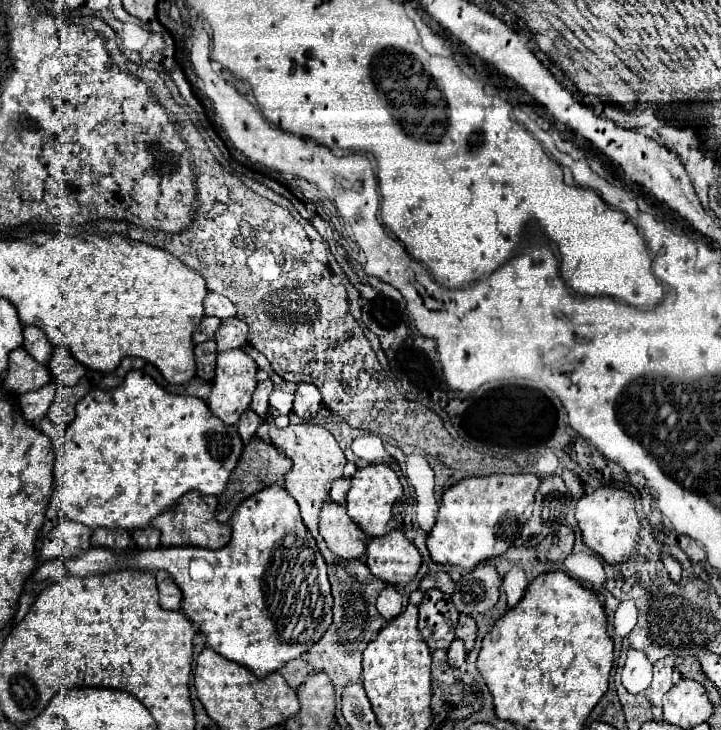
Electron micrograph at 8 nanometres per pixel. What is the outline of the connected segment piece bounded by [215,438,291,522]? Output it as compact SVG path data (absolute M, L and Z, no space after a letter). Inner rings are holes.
M251 438L245 448L243 448L243 454L241 454L241 460L237 462L237 468L233 470L233 476L229 478L229 484L225 488L225 492L221 494L221 508L215 512L217 514L217 520L219 522L227 522L233 514L233 510L243 502L247 500L249 496L257 494L259 490L263 490L265 486L271 486L275 484L277 480L283 478L283 474L287 474L291 468L291 460L283 454L279 454L279 450L269 444L269 442L263 442L259 438Z

